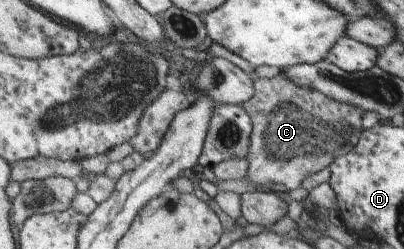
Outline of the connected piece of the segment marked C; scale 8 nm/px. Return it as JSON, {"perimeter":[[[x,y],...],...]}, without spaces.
{"perimeter":[[[279,73],[274,78],[257,78],[255,83],[256,93],[243,106],[252,116],[254,130],[248,153],[249,175],[246,180],[260,186],[284,185],[290,190],[301,187],[301,183],[317,171],[330,167],[340,156],[348,154],[355,149],[357,142],[364,133],[361,119],[365,113],[363,107],[355,107],[353,103],[345,103],[339,99],[333,99],[317,89],[299,87],[293,83],[293,79],[287,79]]]}

